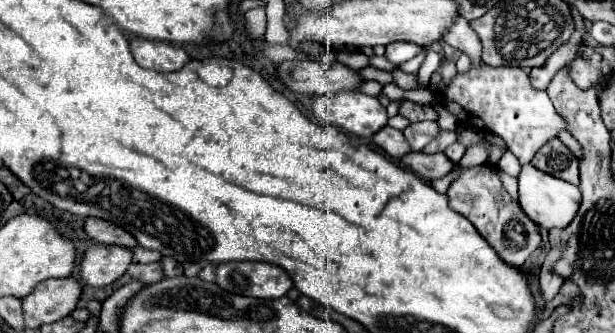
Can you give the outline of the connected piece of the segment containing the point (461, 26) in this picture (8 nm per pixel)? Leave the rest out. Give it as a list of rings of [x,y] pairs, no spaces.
[[[455,17],[453,25],[443,33],[443,41],[455,49],[467,53],[473,63],[481,63],[481,43],[467,19]]]

